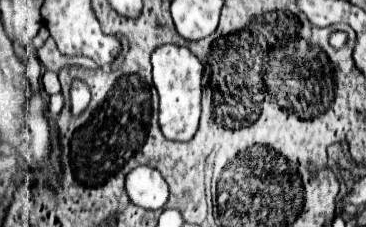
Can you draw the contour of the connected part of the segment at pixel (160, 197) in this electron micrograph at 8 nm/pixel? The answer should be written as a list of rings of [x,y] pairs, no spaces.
[[[135,167],[135,169],[131,169],[127,173],[127,179],[125,179],[125,191],[127,191],[131,203],[137,205],[137,207],[143,207],[143,209],[161,209],[167,203],[167,197],[169,197],[165,179],[161,177],[159,171],[151,171],[151,167]]]

